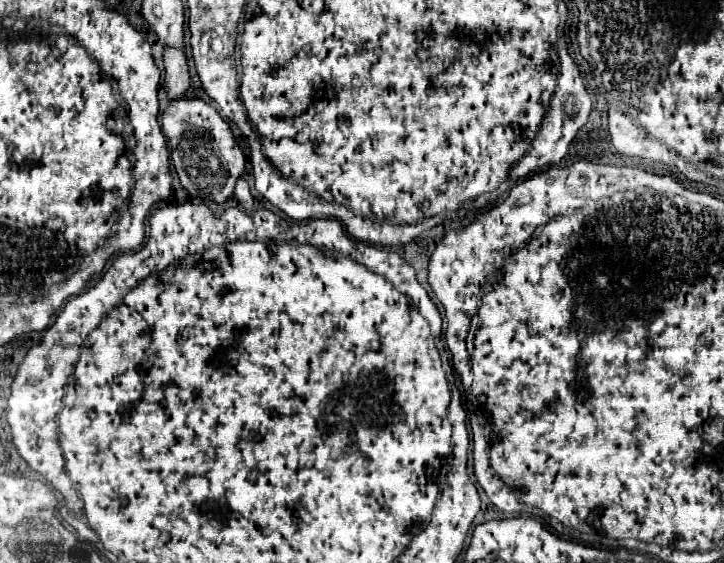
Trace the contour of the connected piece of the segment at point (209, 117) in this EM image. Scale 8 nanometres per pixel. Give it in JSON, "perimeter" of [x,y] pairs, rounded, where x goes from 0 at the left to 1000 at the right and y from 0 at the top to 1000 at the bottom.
{"perimeter":[[[275,174],[236,178],[225,210],[225,238],[236,256],[236,284],[247,309],[250,330],[264,352],[286,362],[311,362],[325,348],[327,316],[338,306],[338,277],[325,256],[316,220],[300,202],[300,195]]]}

